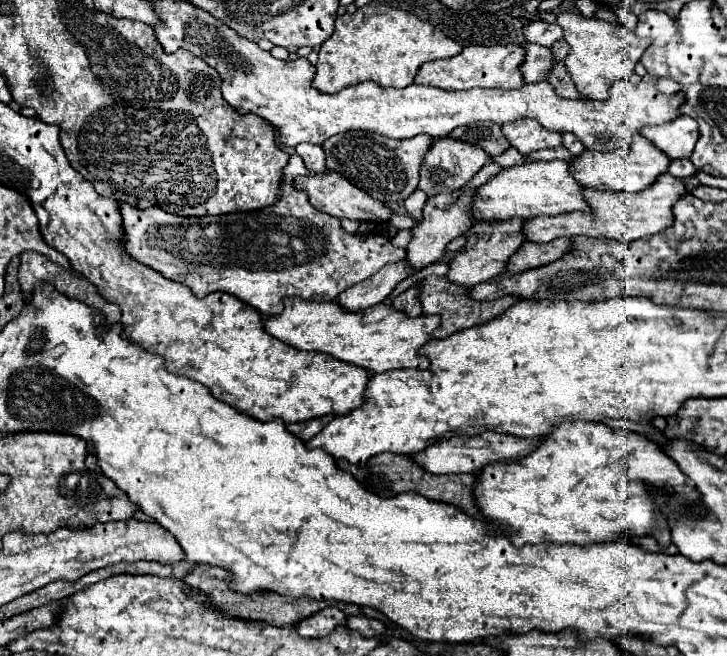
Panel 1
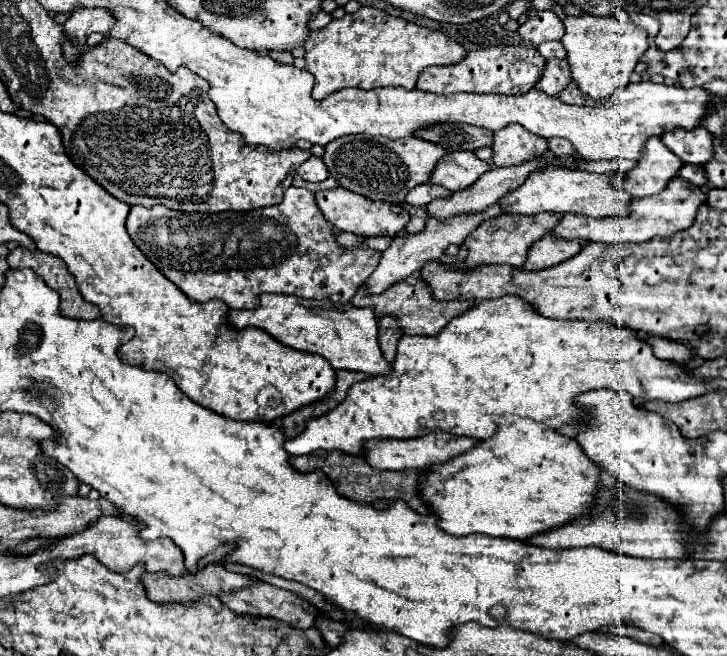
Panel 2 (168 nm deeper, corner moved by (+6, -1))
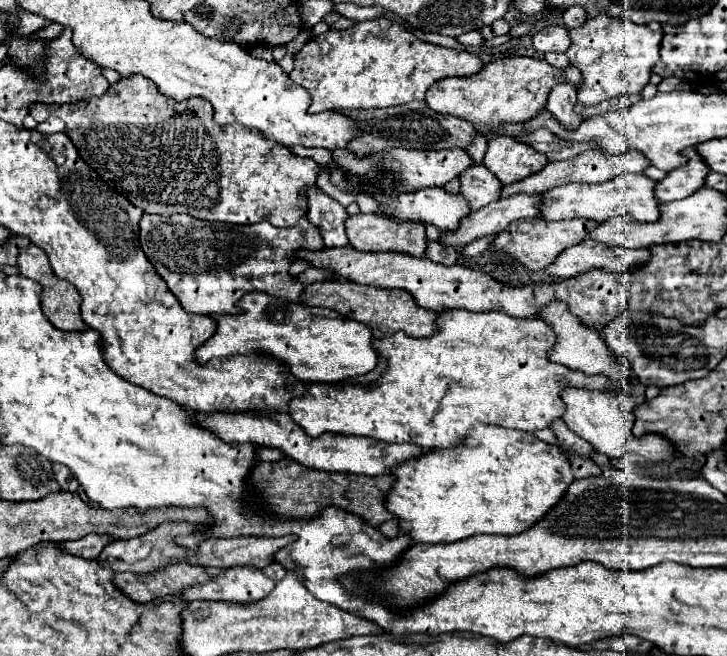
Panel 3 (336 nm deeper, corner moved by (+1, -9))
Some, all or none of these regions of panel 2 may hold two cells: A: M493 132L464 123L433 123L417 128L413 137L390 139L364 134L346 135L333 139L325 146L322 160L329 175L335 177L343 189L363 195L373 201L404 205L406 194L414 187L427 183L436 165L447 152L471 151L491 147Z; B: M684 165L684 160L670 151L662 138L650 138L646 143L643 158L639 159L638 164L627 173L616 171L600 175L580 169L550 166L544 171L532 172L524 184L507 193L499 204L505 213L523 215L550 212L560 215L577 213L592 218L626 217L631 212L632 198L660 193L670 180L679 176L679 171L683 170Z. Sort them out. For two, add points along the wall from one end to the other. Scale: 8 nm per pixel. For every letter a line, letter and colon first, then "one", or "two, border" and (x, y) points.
A: two, border (413, 137), (416, 136), (425, 141), (435, 142), (443, 146), (447, 151)
B: two, border (627, 173), (620, 185), (633, 197)

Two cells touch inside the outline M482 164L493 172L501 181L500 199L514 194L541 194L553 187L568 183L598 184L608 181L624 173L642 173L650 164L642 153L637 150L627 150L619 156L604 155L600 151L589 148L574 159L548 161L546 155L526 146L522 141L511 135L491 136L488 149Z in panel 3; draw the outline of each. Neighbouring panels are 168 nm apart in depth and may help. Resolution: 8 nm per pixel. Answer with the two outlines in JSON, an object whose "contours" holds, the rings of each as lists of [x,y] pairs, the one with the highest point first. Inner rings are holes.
{"contours":[[[[511,135],[491,136],[482,164],[502,185],[520,182],[546,167],[546,155]]],[[[589,148],[581,152],[581,155],[574,159],[561,161],[548,161],[546,167],[540,169],[536,174],[528,175],[528,178],[523,178],[520,182],[502,185],[500,199],[510,197],[514,194],[525,193],[526,195],[541,194],[553,187],[567,185],[568,183],[584,183],[598,184],[608,181],[624,173],[642,173],[648,166],[649,160],[637,150],[627,150],[619,156],[604,155],[600,151]]]]}

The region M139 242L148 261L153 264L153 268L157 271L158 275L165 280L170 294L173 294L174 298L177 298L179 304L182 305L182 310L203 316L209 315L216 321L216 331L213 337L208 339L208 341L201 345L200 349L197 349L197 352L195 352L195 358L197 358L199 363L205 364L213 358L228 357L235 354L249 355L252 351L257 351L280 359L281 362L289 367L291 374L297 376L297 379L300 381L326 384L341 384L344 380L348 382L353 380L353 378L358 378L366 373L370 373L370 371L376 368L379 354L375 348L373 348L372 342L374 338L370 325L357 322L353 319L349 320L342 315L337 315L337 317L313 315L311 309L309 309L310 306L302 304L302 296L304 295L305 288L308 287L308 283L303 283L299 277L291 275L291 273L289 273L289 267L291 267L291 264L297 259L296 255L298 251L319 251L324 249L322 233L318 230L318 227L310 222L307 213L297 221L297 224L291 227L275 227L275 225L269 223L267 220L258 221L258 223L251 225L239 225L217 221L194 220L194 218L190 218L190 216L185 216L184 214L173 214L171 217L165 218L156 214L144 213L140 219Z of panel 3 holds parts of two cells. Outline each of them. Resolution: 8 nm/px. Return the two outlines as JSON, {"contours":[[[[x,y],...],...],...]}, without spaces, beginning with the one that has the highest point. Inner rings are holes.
{"contours":[[[[144,213],[139,242],[145,256],[182,305],[182,310],[203,316],[236,314],[237,302],[251,292],[302,303],[308,283],[289,273],[298,251],[324,249],[322,233],[304,214],[291,227],[275,227],[269,221],[251,225],[194,220],[184,214],[165,218]]],[[[251,292],[249,294],[245,294],[245,296],[241,297],[239,302],[237,302],[237,308],[240,310],[240,312],[237,312],[236,314],[216,314],[212,316],[214,321],[216,321],[216,331],[213,337],[208,339],[208,341],[201,345],[200,349],[197,349],[197,352],[195,352],[195,358],[197,358],[199,363],[205,364],[213,358],[228,357],[235,354],[249,355],[249,353],[252,351],[257,351],[262,354],[271,355],[271,357],[276,359],[280,359],[281,362],[285,363],[286,366],[289,367],[291,374],[297,376],[297,379],[300,381],[326,384],[341,384],[341,382],[344,380],[348,382],[353,380],[353,378],[358,378],[366,373],[370,373],[370,371],[373,371],[373,369],[375,369],[377,366],[379,354],[376,352],[375,348],[373,348],[372,342],[374,338],[372,328],[368,324],[357,322],[353,319],[349,320],[347,317],[342,315],[337,315],[337,317],[321,317],[321,315],[313,315],[313,313],[311,313],[311,309],[309,309],[310,306],[305,306],[302,303],[292,303],[287,301],[287,299],[272,297],[272,295],[267,295],[267,293],[260,292]]]]}

